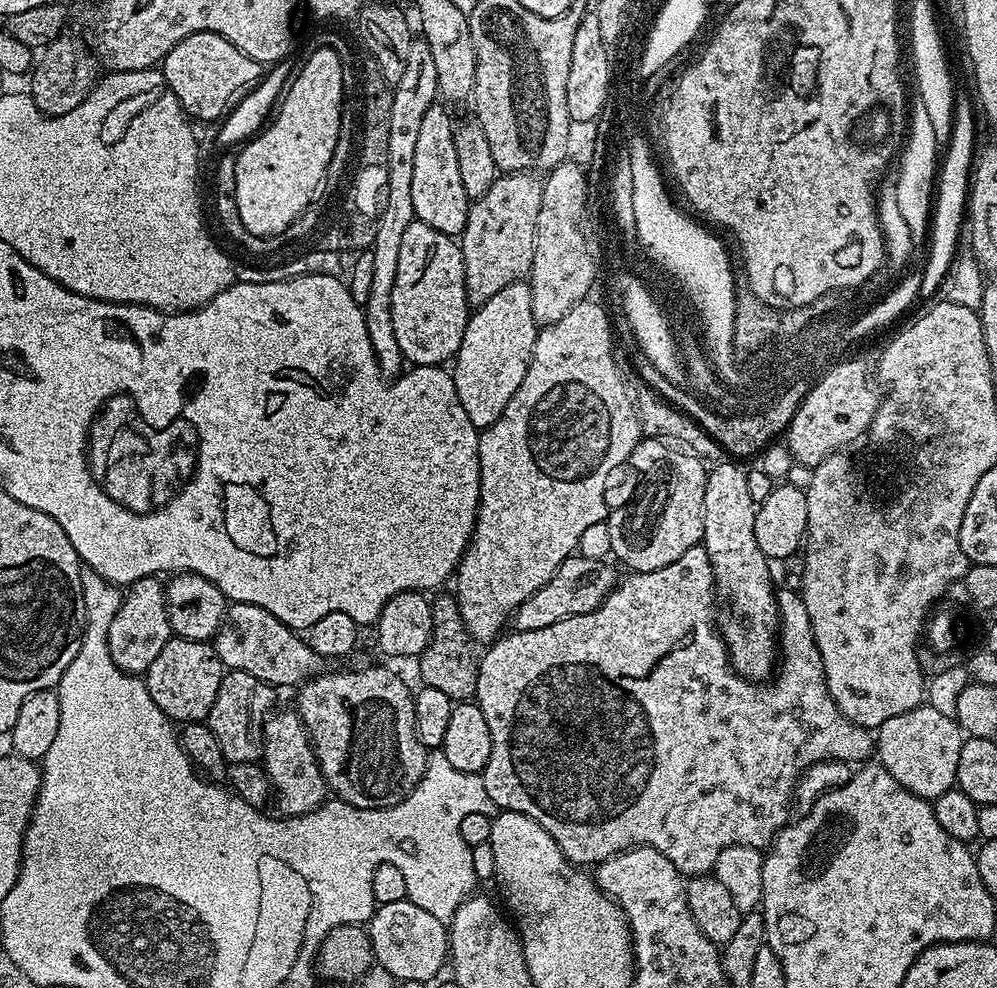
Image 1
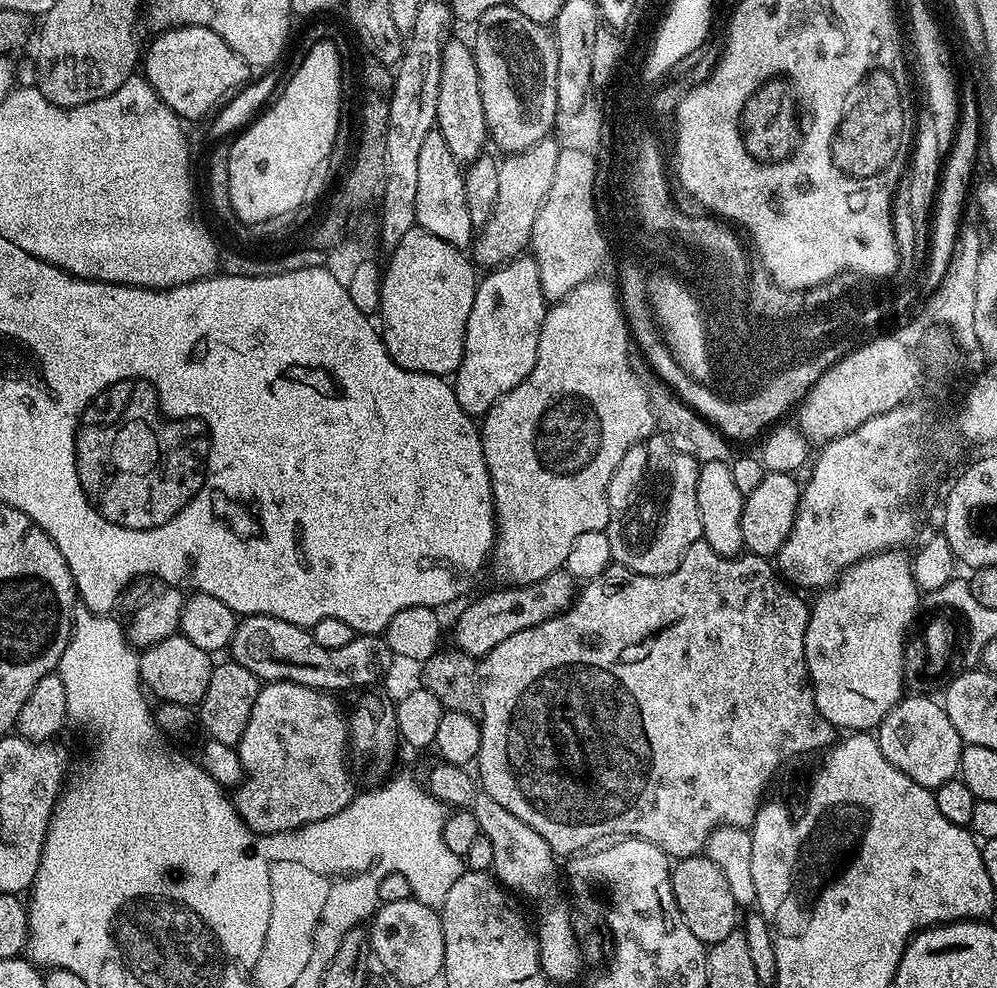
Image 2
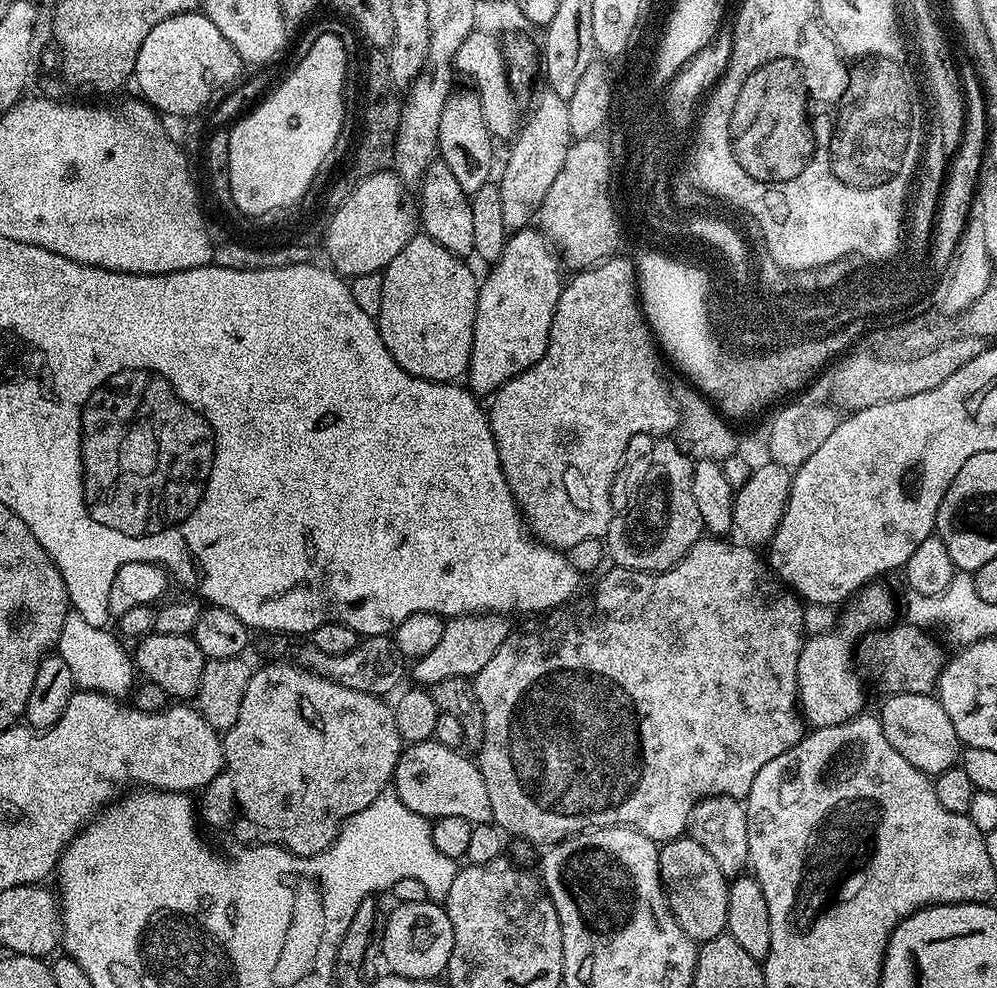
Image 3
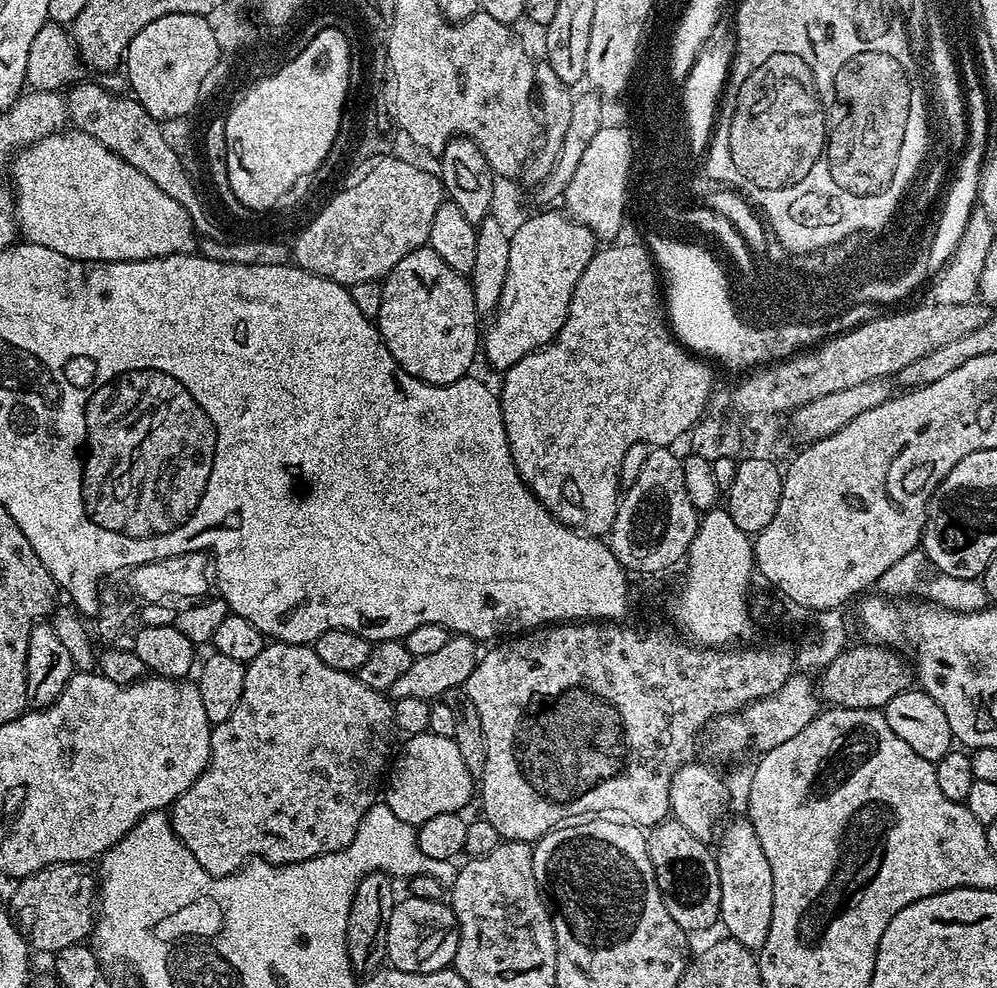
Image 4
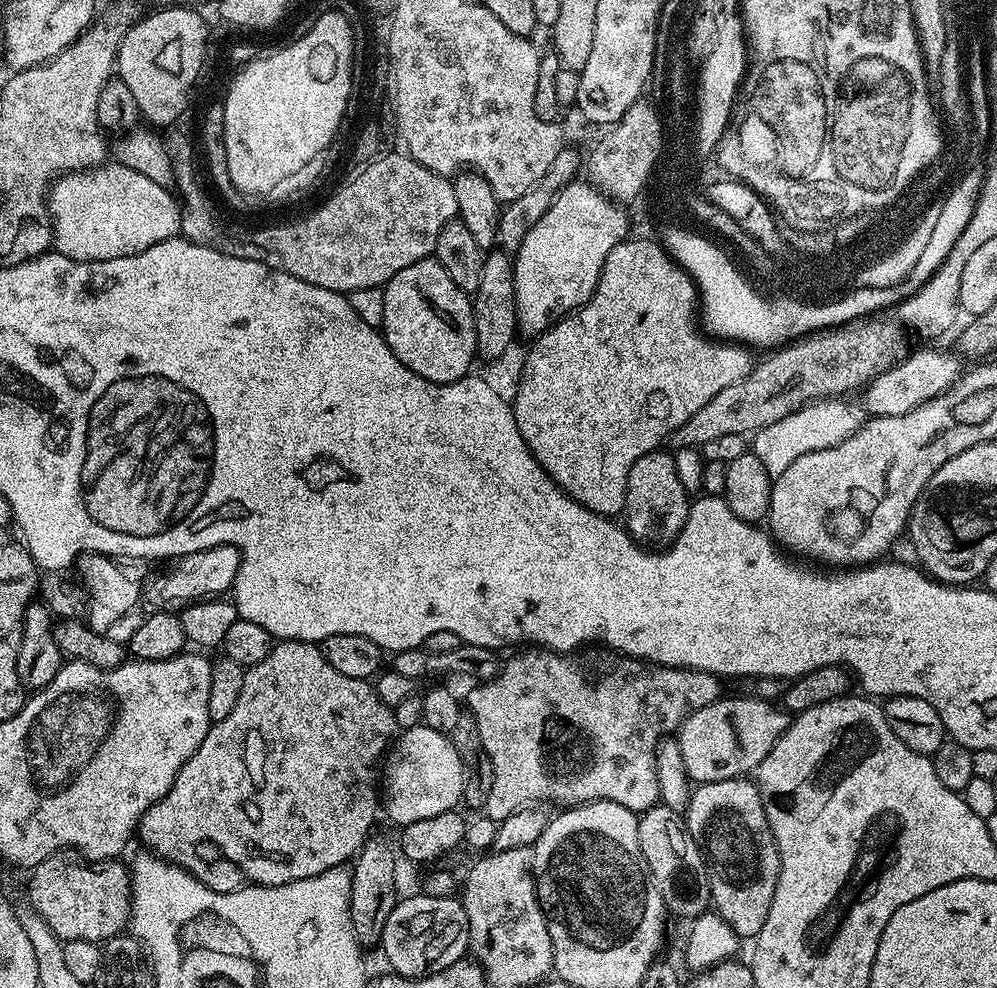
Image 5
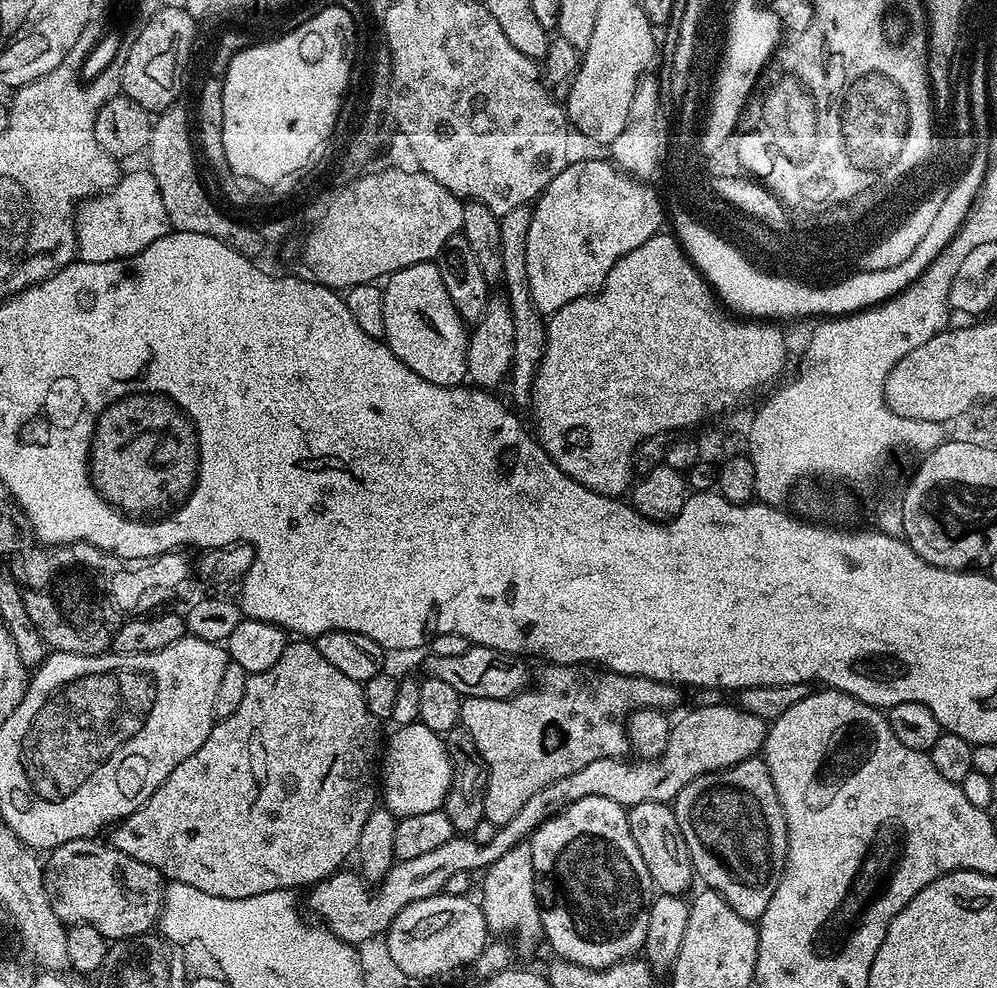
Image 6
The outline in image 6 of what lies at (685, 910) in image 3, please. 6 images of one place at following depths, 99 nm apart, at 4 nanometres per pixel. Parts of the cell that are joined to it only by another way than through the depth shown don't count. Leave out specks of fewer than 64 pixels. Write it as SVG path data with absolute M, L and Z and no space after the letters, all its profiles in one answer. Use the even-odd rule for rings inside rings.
M638 802L627 809L627 814L634 846L638 846L638 854L642 854L642 862L646 862L646 870L650 870L653 889L665 896L684 896L692 880L694 884L694 873L692 859L686 850L686 842L680 837L680 827L675 811L662 802Z

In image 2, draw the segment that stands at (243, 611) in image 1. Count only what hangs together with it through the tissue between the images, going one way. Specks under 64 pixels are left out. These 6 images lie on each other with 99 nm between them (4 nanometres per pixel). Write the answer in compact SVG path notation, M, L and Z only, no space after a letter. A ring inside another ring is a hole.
M269 616L243 617L234 630L231 652L235 663L246 666L246 670L262 682L285 680L329 694L341 694L347 688L371 689L368 687L378 683L394 663L392 651L383 635L357 634L347 646L326 650L326 646L318 646L318 642L314 642L309 629Z

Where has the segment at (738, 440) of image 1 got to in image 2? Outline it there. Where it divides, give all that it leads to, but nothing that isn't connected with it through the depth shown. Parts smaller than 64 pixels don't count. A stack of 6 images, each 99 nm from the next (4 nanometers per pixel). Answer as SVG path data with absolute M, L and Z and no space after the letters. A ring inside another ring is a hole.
M645 327L642 333L644 333L644 341L641 342L639 351L642 353L647 367L655 372L657 378L662 382L666 382L666 386L670 386L670 390L674 390L678 394L678 398L682 398L682 402L686 402L686 406L690 406L698 415L706 418L708 424L713 424L729 442L752 440L759 432L767 433L773 425L783 421L785 419L783 416L792 407L793 411L807 396L808 391L814 386L814 382L818 382L816 372L820 372L820 364L804 364L804 368L792 368L792 372L784 372L784 376L772 380L771 384L768 384L763 392L760 392L760 395L755 396L755 399L744 400L739 405L724 403L722 400L708 395L700 388L700 385L692 384L691 380L687 380L682 366L672 356L671 350L658 335L655 327Z

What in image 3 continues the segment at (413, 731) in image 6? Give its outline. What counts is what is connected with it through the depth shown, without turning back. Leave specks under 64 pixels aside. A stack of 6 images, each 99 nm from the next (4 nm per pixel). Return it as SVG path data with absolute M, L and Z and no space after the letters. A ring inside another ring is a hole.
M434 738L405 747L396 763L396 797L410 806L410 810L429 818L466 818L473 825L491 824L490 798L486 794L486 782L480 773L480 765L475 759L467 758L472 759L463 751L442 746Z

